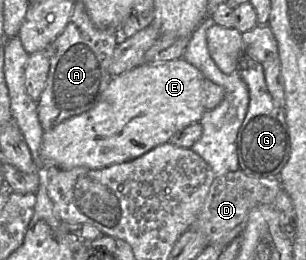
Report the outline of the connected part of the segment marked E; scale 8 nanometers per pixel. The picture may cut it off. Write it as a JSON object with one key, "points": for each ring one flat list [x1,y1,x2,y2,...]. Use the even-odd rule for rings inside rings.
{"points":[[182,58,143,63,112,77,90,110,43,132,39,167,101,169,144,155,168,142,176,132,200,121,206,111,203,104,204,79,196,67]]}

